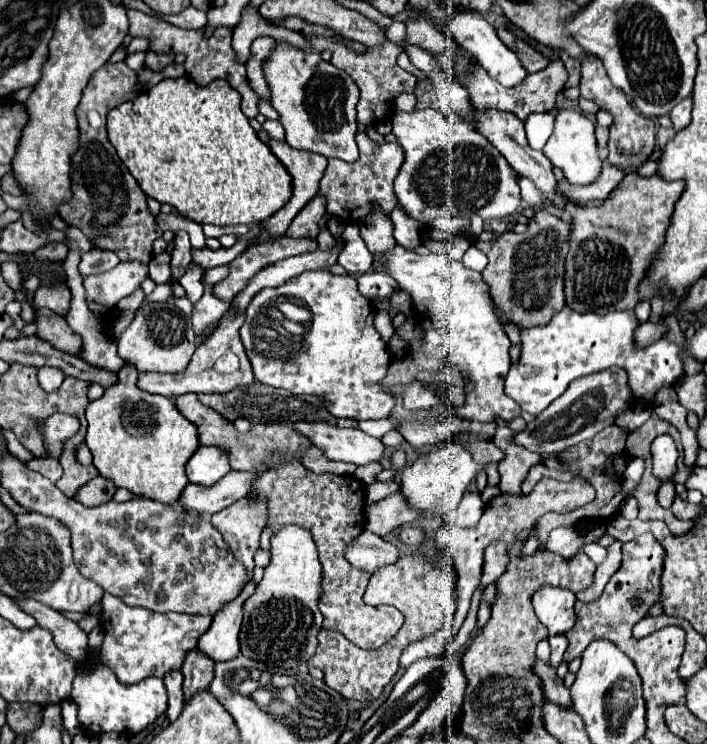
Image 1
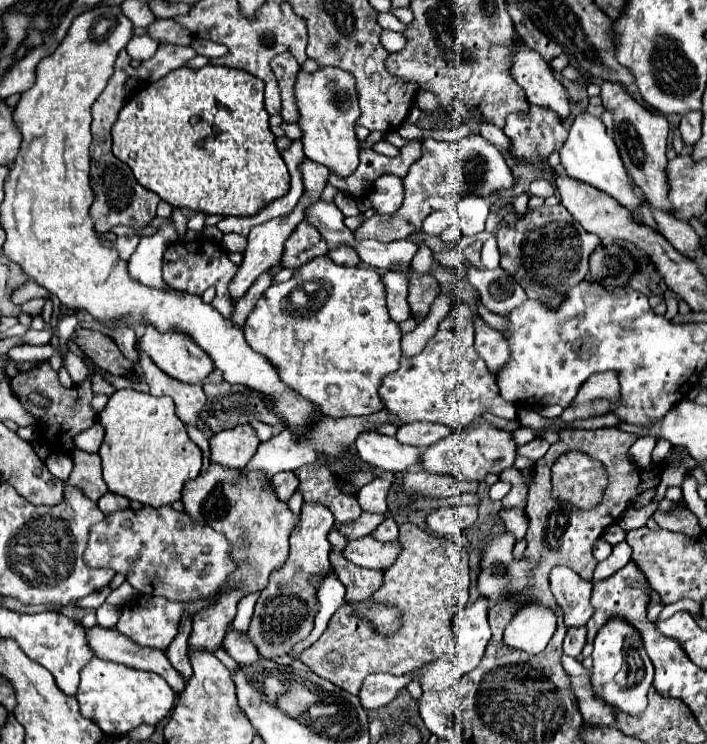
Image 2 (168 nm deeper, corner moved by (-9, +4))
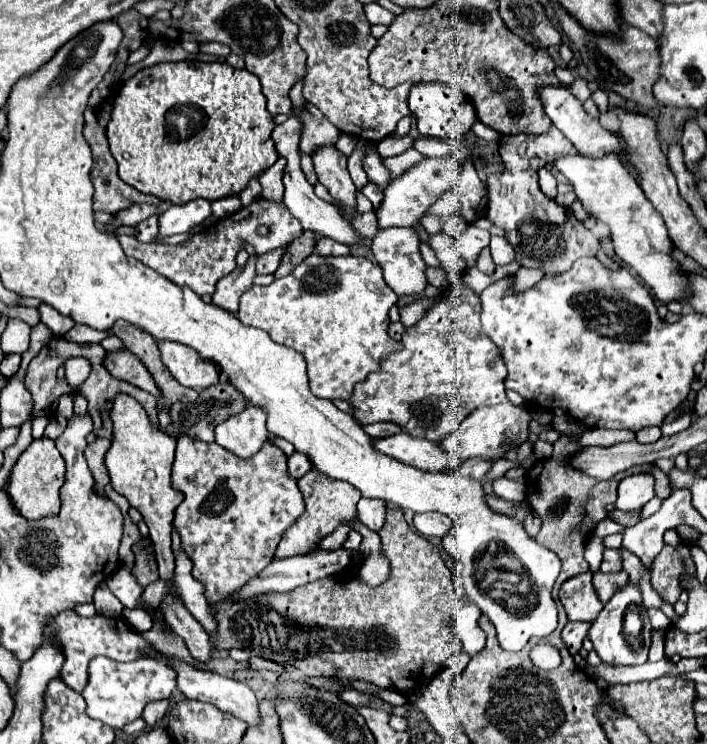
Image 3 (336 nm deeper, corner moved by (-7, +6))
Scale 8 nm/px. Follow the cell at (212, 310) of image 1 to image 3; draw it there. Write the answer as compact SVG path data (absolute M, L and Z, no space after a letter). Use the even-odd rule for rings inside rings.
M256 199L248 207L242 207L240 211L224 217L218 221L218 225L206 227L202 233L192 235L180 245L162 245L162 243L140 243L136 237L128 235L118 235L118 243L122 245L124 253L128 257L134 257L154 269L156 273L164 275L176 285L190 287L196 291L196 295L212 295L216 283L232 273L236 269L236 255L238 251L244 249L244 244L248 243L255 247L258 255L262 255L276 247L288 245L294 239L302 235L300 221L292 217L292 213L284 207L284 203L272 203L268 199ZM266 225L268 235L260 235L258 227Z

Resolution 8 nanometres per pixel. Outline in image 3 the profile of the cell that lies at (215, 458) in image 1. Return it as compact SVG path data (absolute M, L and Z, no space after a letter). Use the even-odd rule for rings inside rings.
M246 405L242 413L216 425L216 443L238 457L252 457L268 439L266 409Z

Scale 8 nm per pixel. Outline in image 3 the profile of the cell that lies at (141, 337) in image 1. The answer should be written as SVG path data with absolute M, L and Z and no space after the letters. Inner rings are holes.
M160 341L158 347L164 365L178 379L180 385L192 389L206 389L218 383L220 369L212 361L202 359L196 349L182 343L168 343L168 341Z

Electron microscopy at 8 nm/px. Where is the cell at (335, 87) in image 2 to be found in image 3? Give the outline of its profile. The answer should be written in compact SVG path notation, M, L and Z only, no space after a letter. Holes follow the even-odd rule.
M326 147L312 155L318 181L344 207L356 211L356 187L346 169L346 157L336 147Z

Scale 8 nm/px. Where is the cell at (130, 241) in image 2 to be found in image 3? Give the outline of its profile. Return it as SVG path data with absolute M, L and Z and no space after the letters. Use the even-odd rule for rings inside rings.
M152 215L146 221L142 221L140 225L136 225L136 239L140 239L142 243L154 241L158 235L158 219L160 219L160 215Z

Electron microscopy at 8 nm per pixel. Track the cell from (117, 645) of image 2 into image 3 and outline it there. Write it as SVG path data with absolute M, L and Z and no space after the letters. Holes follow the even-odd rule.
M168 657L168 661L172 663L172 667L176 667L176 673L178 673L178 689L188 697L188 699L196 699L196 701L206 701L206 703L212 703L216 707L220 707L222 711L228 711L230 715L246 721L248 727L256 727L260 725L260 709L258 709L258 697L254 695L254 691L232 679L232 677L224 677L224 675L218 675L218 673L212 673L212 671L200 671L200 669L194 669L190 667L188 663L180 661L180 659L174 659L174 657Z

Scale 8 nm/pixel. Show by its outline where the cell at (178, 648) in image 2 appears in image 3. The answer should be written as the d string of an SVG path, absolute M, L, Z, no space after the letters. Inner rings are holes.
M128 395L116 397L114 409L112 409L112 421L114 421L114 441L106 455L106 467L110 471L110 481L114 489L128 499L130 507L142 513L150 529L150 539L154 543L160 579L170 581L174 573L174 555L170 549L172 517L184 497L170 483L170 469L174 461L176 441L168 439L164 431L154 429L152 423L148 423L148 415L140 407L140 403L136 403Z

